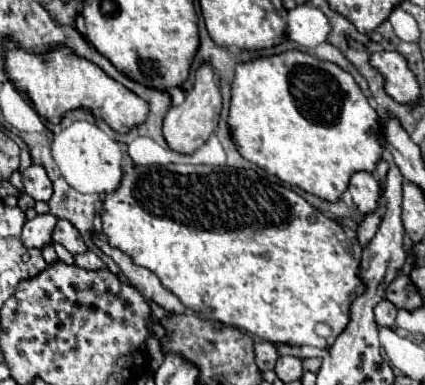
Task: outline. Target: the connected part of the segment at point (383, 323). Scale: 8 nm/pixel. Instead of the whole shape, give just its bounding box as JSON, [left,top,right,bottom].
[374,301,398,327]

